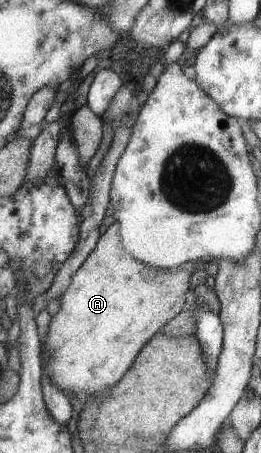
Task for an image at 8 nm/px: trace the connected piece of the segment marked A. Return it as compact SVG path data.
M114 221L97 238L94 248L86 256L82 266L70 277L70 284L64 294L58 311L50 317L44 346L43 375L60 390L70 394L104 396L124 376L135 360L138 350L150 341L155 333L182 311L184 292L188 290L188 276L192 272L192 262L166 270L140 262L123 248L118 222Z

